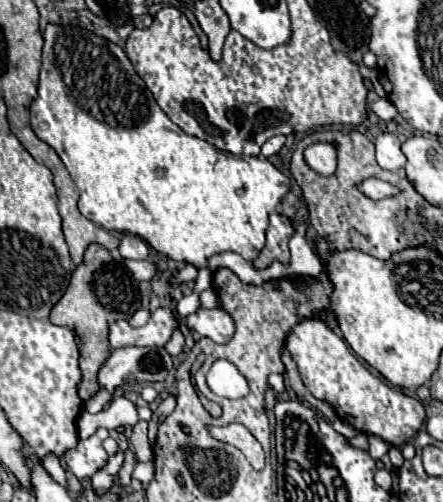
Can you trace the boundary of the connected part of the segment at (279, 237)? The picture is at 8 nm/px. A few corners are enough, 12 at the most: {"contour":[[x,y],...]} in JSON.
{"contour":[[272,214],[266,246],[254,260],[264,268],[272,260],[288,262],[290,220]]}

